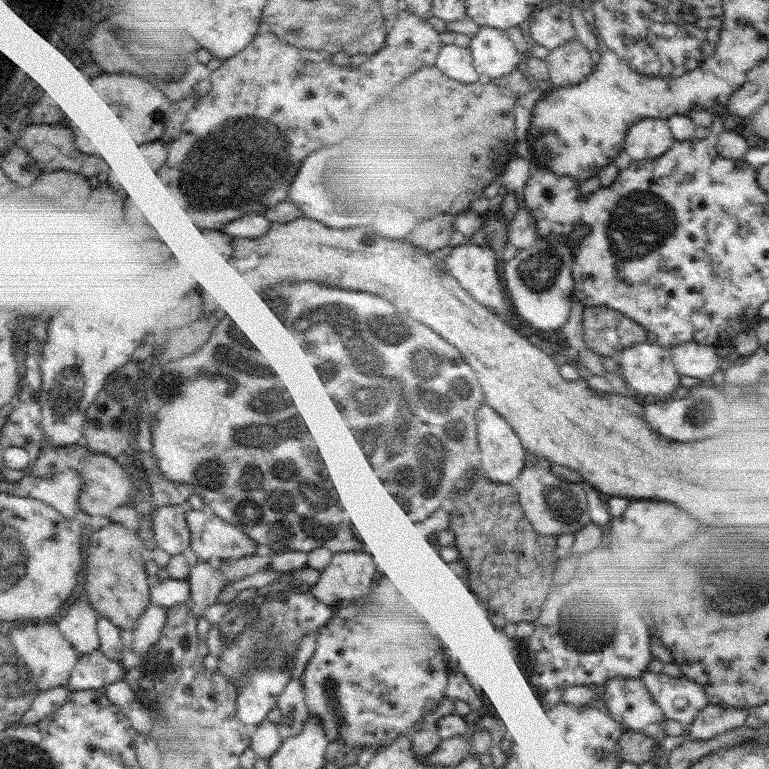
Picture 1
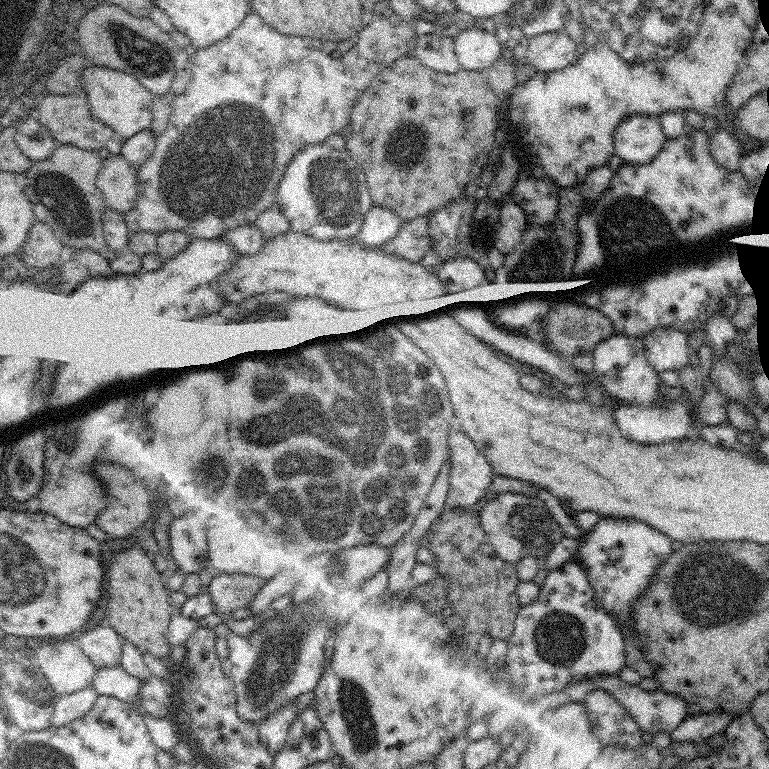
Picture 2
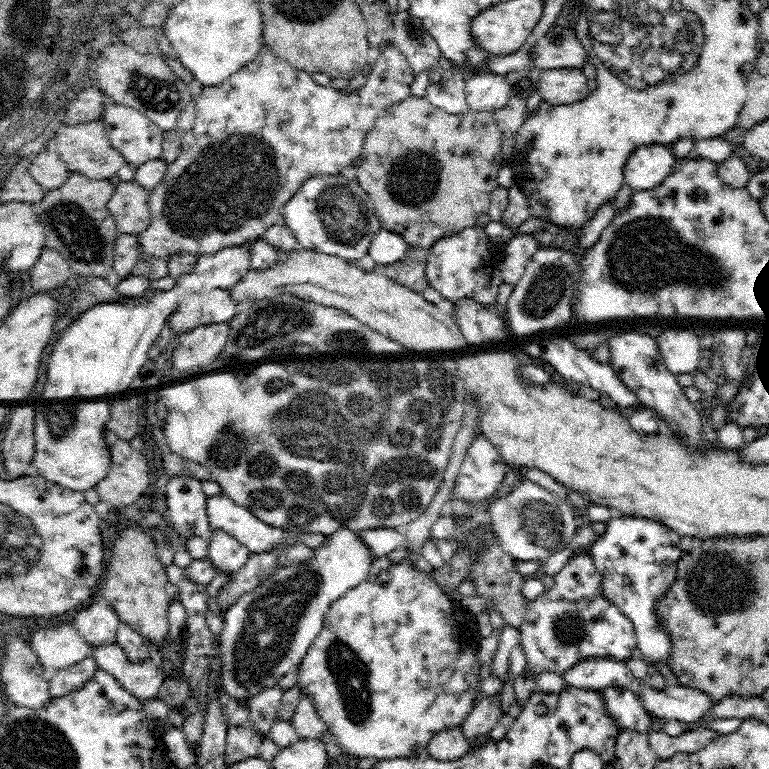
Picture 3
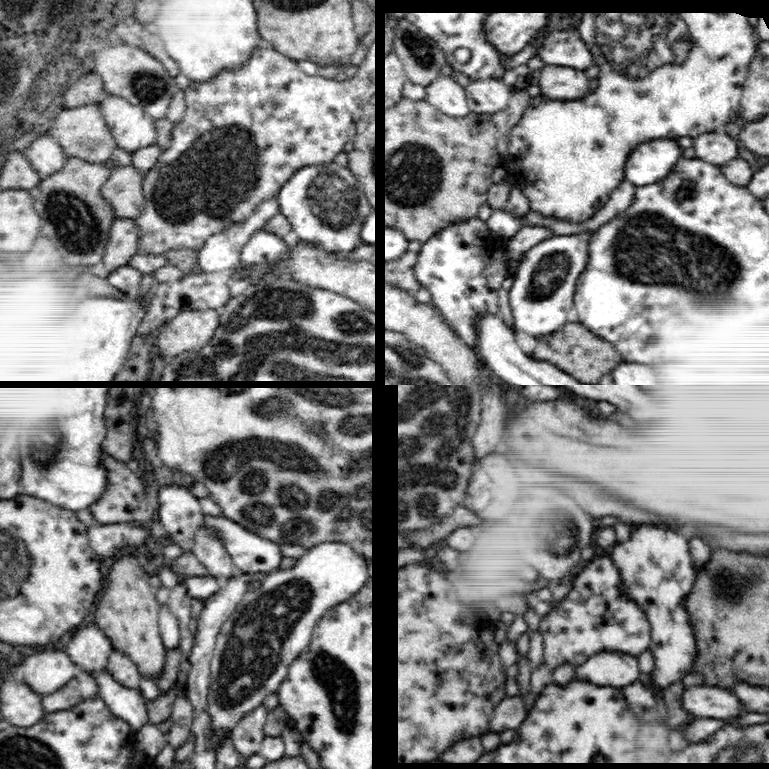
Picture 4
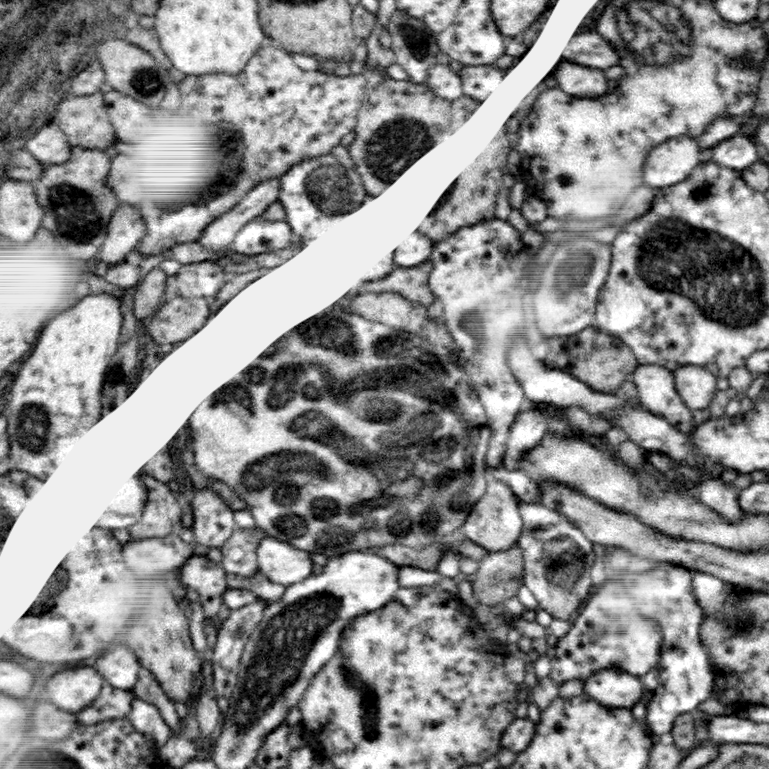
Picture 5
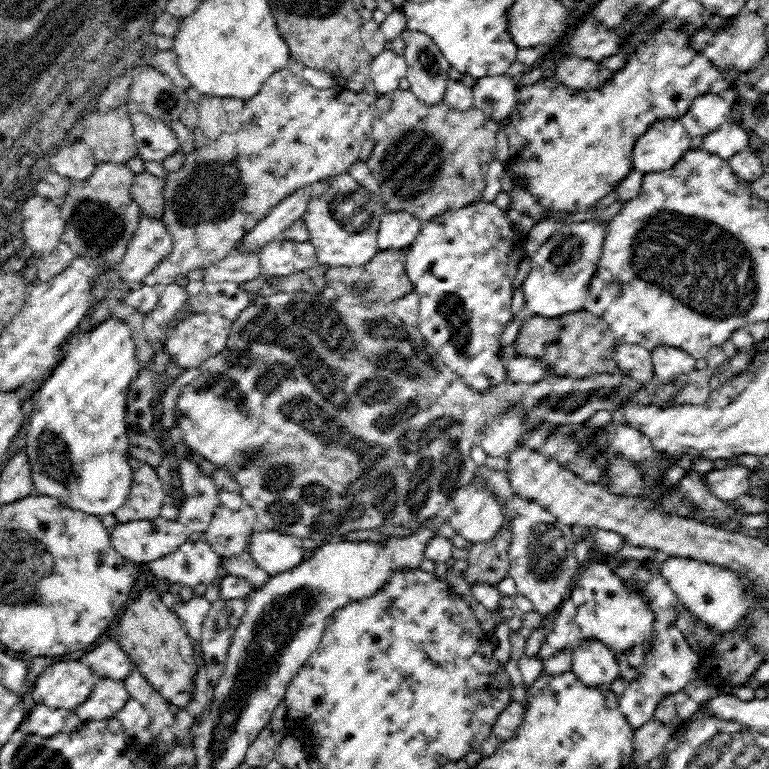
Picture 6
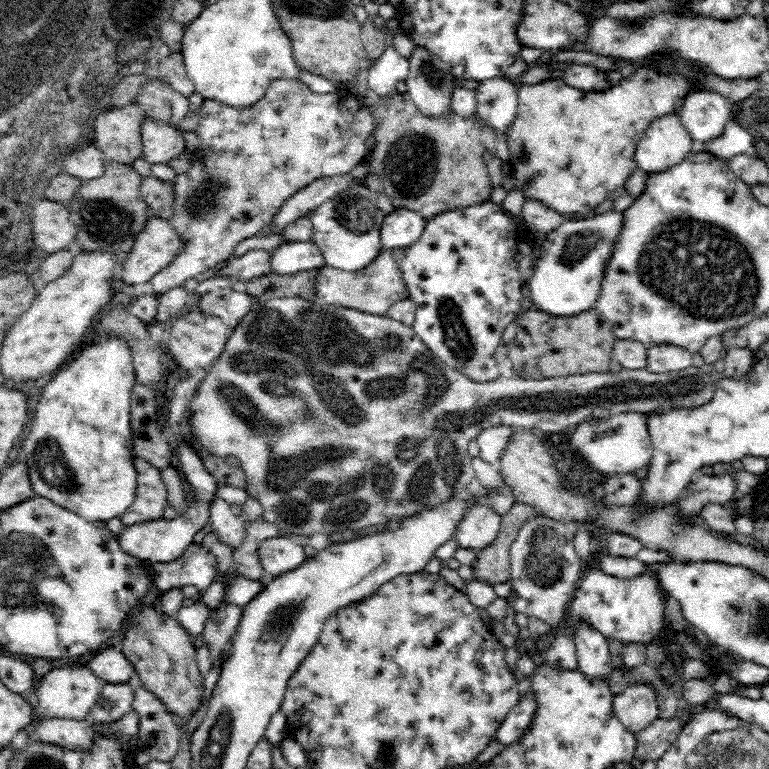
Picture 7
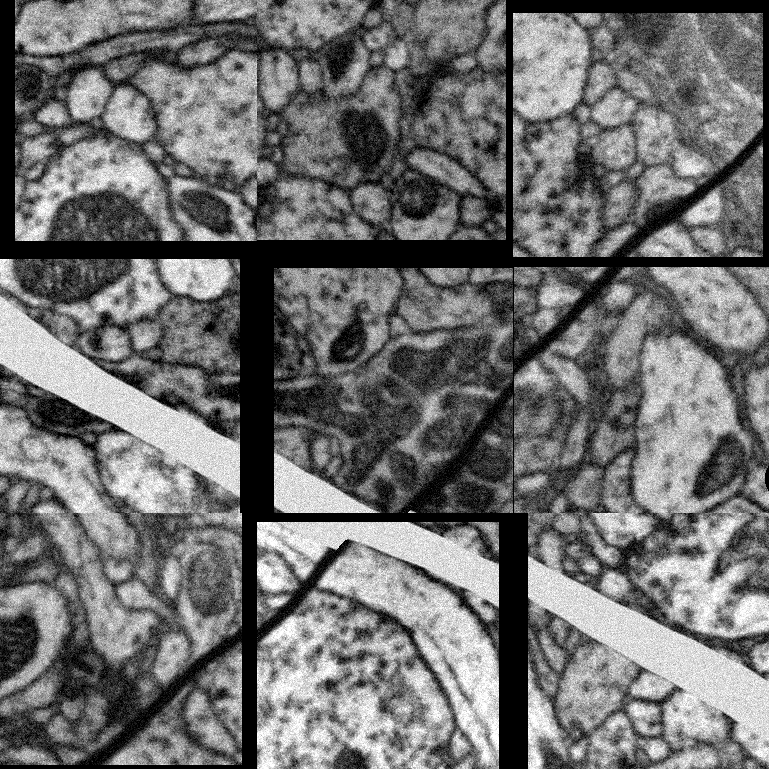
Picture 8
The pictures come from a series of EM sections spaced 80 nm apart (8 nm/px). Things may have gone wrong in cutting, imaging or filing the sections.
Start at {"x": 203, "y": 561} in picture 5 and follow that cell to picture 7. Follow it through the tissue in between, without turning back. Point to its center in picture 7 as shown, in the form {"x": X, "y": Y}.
{"x": 197, "y": 568}

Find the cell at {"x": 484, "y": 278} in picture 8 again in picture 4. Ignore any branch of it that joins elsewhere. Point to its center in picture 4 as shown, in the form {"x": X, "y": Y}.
{"x": 263, "y": 247}

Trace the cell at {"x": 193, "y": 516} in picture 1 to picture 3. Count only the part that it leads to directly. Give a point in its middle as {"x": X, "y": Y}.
{"x": 225, "y": 517}

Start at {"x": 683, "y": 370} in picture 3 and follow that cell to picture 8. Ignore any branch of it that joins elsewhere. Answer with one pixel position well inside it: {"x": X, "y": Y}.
{"x": 108, "y": 343}

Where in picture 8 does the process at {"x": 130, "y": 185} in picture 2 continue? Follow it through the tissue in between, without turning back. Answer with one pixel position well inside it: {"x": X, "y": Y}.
{"x": 617, "y": 201}

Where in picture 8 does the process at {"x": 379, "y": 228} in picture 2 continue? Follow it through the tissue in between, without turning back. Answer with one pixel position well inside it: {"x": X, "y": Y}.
{"x": 371, "y": 203}

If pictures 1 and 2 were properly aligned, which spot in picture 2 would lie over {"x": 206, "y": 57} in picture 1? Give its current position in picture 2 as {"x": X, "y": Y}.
{"x": 189, "y": 42}

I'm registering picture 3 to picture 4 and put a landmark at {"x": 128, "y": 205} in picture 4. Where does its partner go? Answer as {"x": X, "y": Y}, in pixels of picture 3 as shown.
{"x": 139, "y": 219}

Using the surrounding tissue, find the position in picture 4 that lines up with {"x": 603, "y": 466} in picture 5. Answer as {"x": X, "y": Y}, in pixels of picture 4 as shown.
{"x": 596, "y": 441}

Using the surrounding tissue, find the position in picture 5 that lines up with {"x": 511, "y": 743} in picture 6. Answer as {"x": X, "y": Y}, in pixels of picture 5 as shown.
{"x": 527, "y": 758}

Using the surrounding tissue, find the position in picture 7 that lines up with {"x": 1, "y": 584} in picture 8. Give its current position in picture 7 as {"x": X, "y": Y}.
{"x": 749, "y": 563}

